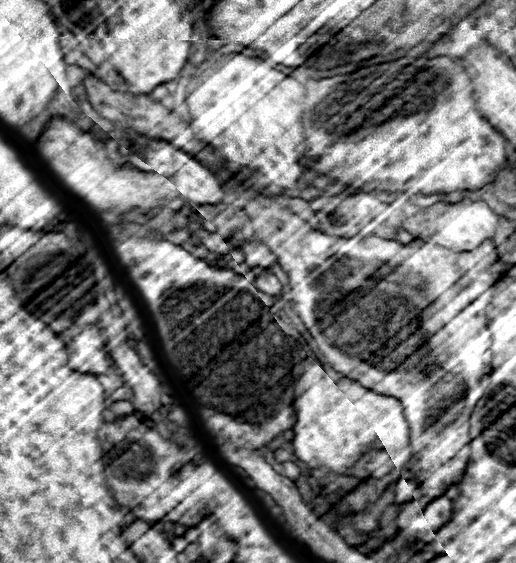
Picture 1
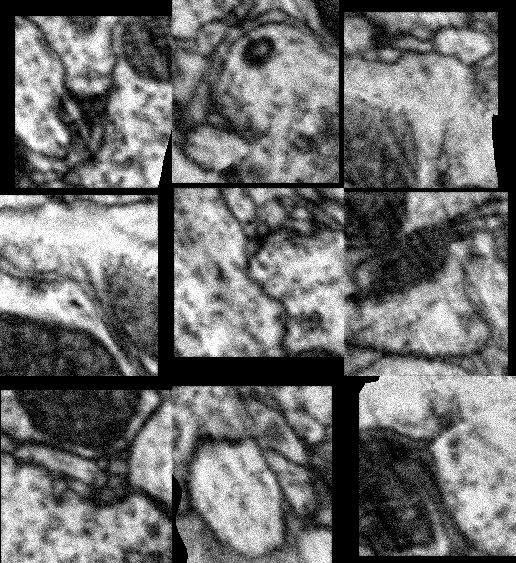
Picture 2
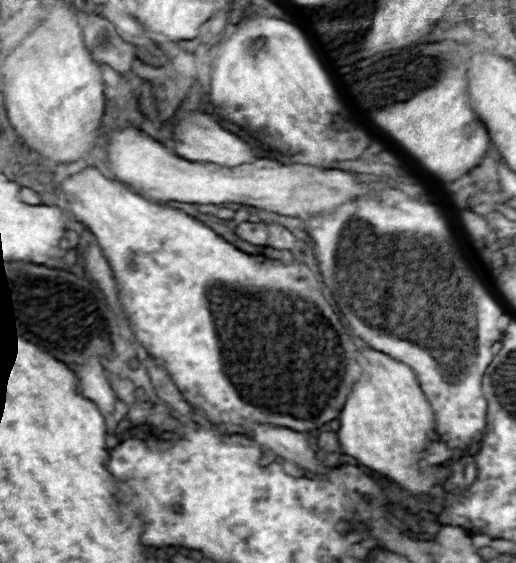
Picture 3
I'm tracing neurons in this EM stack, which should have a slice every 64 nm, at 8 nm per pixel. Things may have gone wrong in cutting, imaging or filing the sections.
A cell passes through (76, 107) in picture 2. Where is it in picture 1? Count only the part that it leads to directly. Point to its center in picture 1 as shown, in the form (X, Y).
(374, 464)

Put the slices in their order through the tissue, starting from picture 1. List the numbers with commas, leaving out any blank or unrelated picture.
1, 3, 2

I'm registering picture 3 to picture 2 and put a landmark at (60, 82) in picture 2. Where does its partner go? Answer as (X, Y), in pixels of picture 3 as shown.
(431, 423)

